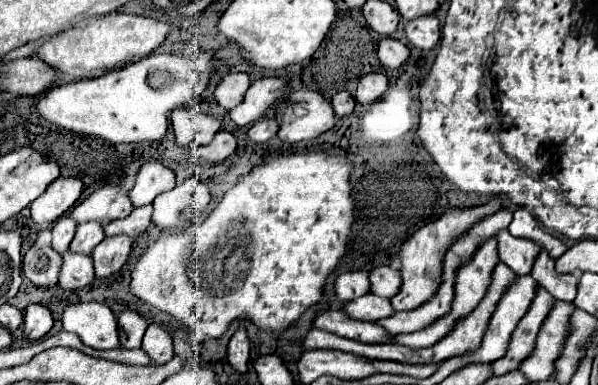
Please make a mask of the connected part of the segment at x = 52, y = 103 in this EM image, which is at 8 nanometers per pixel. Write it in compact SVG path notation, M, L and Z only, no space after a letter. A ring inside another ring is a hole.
M202 51L198 57L188 57L184 53L158 53L158 55L150 55L140 59L138 63L130 63L124 69L118 71L110 71L98 79L82 79L82 81L72 81L60 87L54 87L50 91L46 91L46 95L36 103L38 113L52 121L54 125L60 125L68 131L74 133L82 133L82 135L90 135L90 137L98 137L104 139L108 143L150 143L150 141L160 141L166 133L168 133L168 121L174 109L180 107L190 107L198 101L198 95L208 91L210 79L216 71L218 65L218 57L212 51ZM154 71L168 71L172 73L172 81L166 89L152 89L146 83L148 73Z

